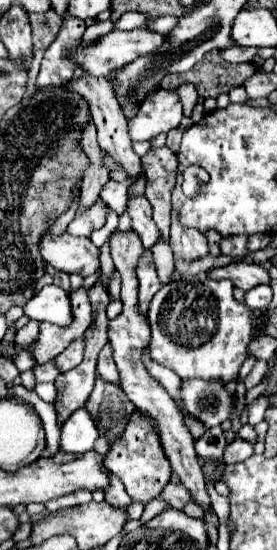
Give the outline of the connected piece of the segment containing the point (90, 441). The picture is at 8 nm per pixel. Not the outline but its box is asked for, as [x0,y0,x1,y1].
[60,408,98,452]

